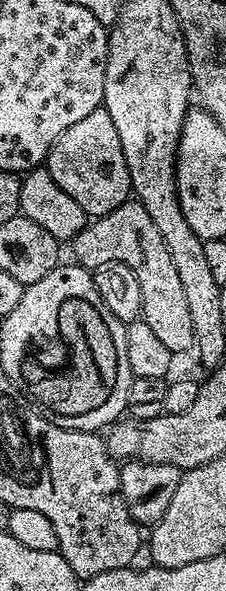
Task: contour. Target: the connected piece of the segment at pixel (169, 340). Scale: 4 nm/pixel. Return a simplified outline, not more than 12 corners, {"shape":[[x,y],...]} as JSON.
{"shape":[[129,201],[71,240],[81,267],[130,265],[142,318],[193,346],[182,280],[158,225]]}

